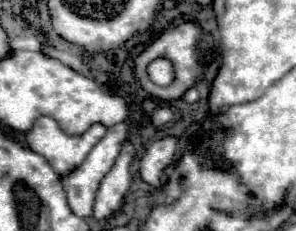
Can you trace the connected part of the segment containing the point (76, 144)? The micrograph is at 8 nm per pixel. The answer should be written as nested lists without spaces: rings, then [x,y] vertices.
[[[40,117],[26,133],[26,143],[32,151],[44,155],[58,175],[66,175],[86,159],[104,133],[106,127],[94,123],[82,135],[66,135],[52,117]]]

